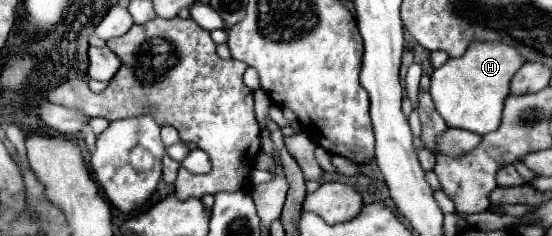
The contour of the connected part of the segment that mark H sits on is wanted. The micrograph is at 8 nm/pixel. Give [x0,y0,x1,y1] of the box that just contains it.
[430,41,524,135]

